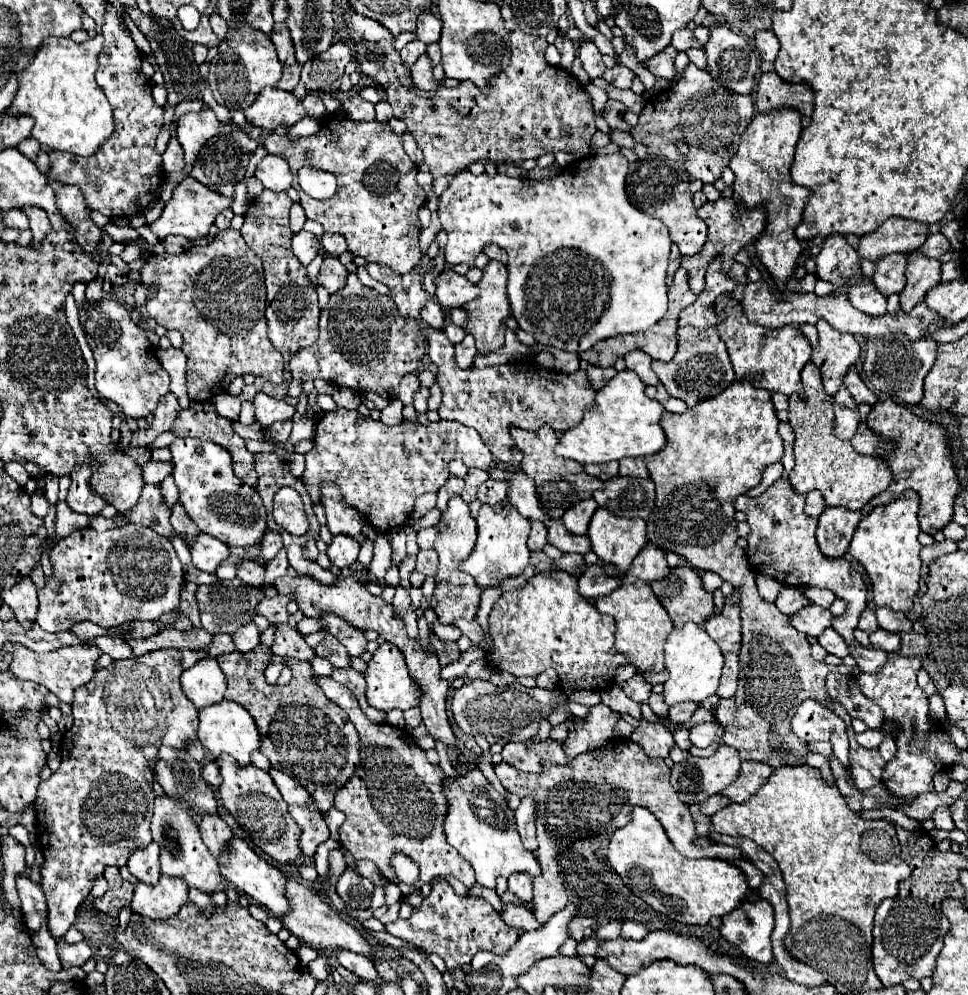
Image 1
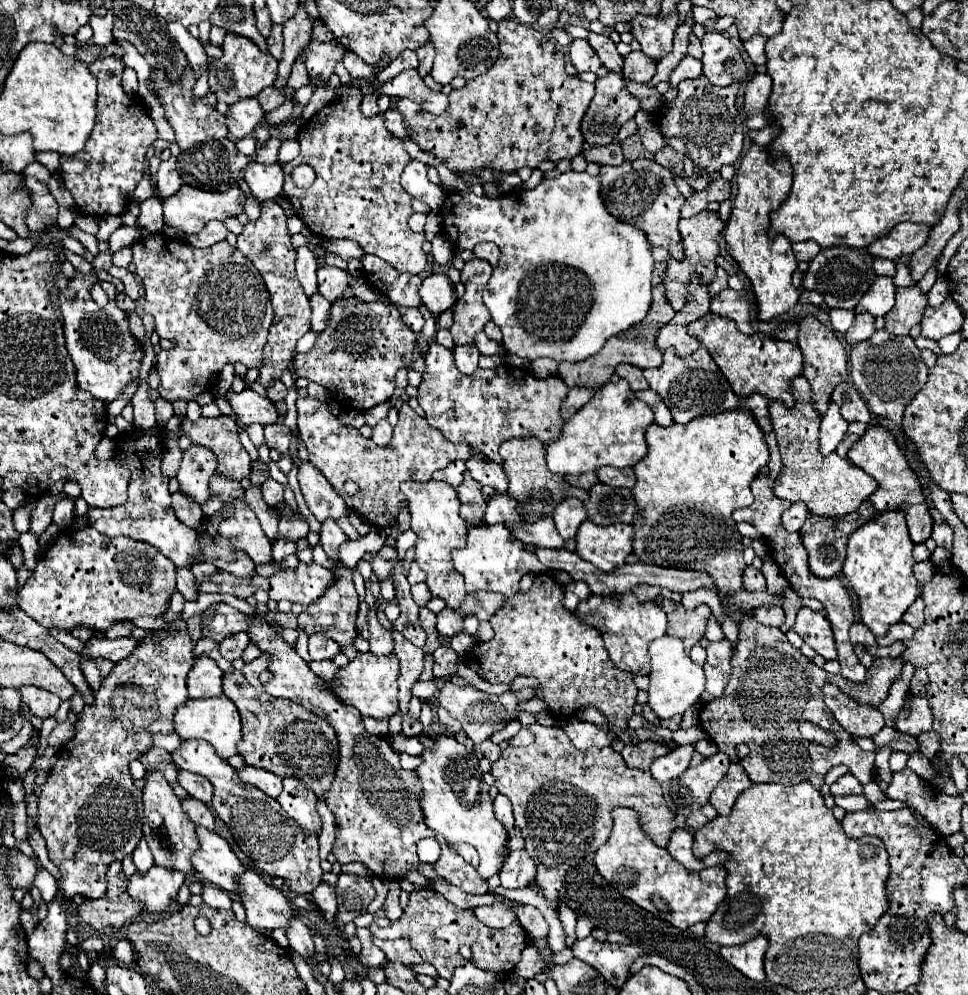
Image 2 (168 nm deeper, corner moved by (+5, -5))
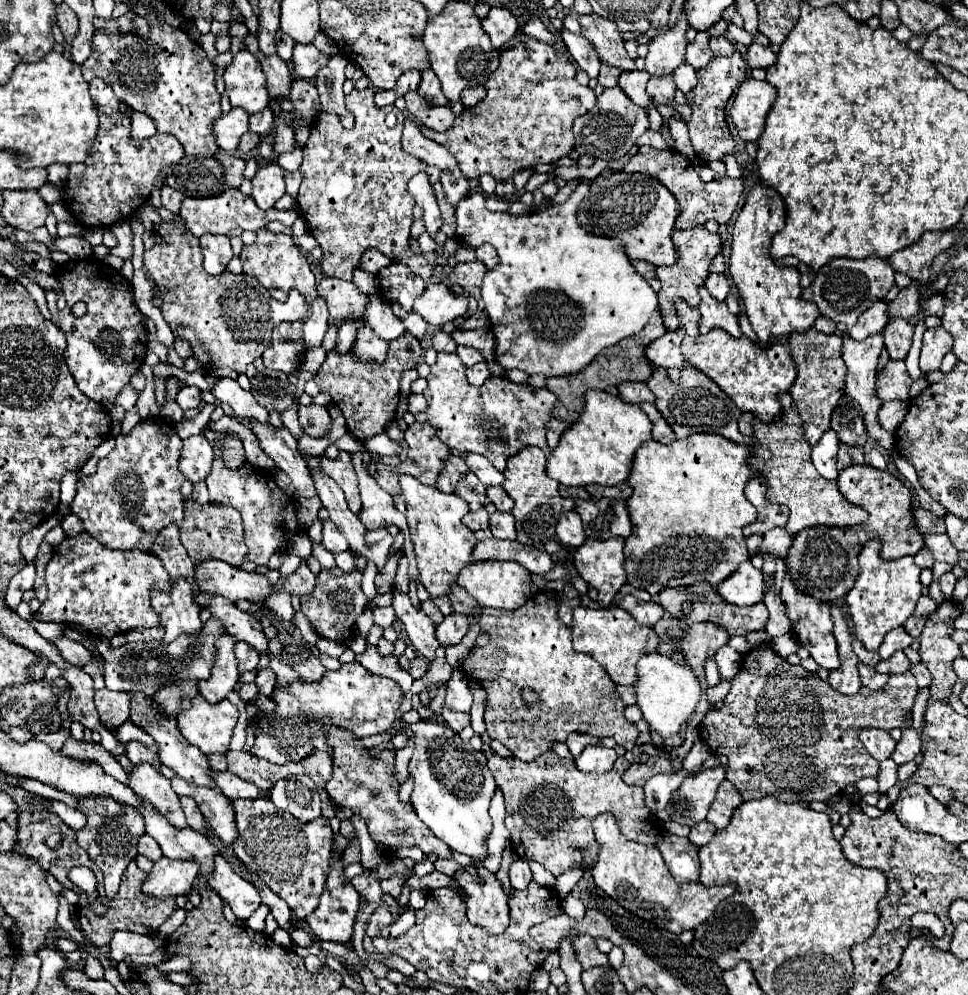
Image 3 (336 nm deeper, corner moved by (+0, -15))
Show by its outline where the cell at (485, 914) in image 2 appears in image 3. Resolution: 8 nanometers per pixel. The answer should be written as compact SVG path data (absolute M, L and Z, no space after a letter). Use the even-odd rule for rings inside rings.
M483 865L477 867L483 883L477 883L469 873L457 871L455 879L467 891L467 917L475 927L491 935L501 935L509 927L509 905L505 899L505 891L497 877L489 873Z

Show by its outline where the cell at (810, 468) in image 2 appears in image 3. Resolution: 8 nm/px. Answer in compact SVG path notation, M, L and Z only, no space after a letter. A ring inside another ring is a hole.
M783 393L779 397L783 405L783 413L773 423L763 423L755 417L755 437L761 443L753 449L753 457L749 459L749 465L755 469L757 475L761 475L767 481L767 501L787 505L791 515L787 521L787 529L793 533L799 533L805 527L817 527L817 525L831 525L831 527L853 527L859 523L865 523L867 511L859 505L853 505L845 501L841 495L837 481L829 481L817 473L817 469L811 463L811 445L805 443L805 431L803 421L797 415L795 401L791 393Z

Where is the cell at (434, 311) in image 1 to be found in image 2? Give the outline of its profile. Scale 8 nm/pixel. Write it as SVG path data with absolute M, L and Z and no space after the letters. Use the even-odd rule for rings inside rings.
M398 309L402 313L402 321L414 331L414 333L420 333L422 325L424 325L424 317L420 313L420 309Z

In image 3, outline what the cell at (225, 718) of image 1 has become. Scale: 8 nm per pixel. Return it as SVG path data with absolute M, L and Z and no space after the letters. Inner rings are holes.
M197 695L193 699L191 709L183 711L177 717L177 727L183 733L183 737L191 745L197 745L205 755L225 755L229 751L229 741L237 719L239 711L227 699L211 705L205 699L201 699L201 695Z

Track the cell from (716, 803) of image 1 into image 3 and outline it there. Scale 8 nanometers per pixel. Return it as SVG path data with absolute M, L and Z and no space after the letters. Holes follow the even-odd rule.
M701 821L701 823L697 823L697 825L691 827L689 841L695 843L697 847L701 847L701 845L705 845L705 843L711 841L711 837L715 835L715 831L717 831L717 829L713 827L713 823L709 823L709 821Z

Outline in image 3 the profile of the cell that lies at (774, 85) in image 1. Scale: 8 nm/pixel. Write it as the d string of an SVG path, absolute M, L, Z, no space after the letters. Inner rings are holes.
M745 79L745 83L741 83L731 107L731 121L735 123L743 141L757 141L761 137L767 113L775 99L777 91L767 81Z

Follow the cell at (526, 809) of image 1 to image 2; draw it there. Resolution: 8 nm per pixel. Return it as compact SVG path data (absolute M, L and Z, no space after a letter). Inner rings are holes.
M510 851L502 869L500 881L506 889L524 889L536 877L536 865L526 851Z

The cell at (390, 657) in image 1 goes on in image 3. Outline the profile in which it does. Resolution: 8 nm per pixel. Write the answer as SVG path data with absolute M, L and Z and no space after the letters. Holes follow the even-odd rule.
M355 661L341 665L339 671L327 671L317 683L293 683L289 691L273 691L271 697L277 709L263 719L261 735L255 739L251 753L263 759L267 757L271 763L287 763L303 759L311 749L331 753L331 747L321 735L321 729L327 725L345 727L357 737L385 733L395 721L405 693L393 679L373 675Z

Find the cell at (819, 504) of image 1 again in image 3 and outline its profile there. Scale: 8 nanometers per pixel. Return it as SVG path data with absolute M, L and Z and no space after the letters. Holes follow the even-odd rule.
M775 527L763 535L763 543L761 543L759 551L761 553L773 553L773 555L785 559L791 545L793 545L793 539L795 539L795 535L789 533L785 527Z

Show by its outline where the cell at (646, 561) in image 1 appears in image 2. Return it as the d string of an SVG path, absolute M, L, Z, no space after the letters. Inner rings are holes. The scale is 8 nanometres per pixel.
M636 585L632 589L632 595L636 595L640 603L648 603L648 601L654 601L660 595L660 587L654 587L654 585Z

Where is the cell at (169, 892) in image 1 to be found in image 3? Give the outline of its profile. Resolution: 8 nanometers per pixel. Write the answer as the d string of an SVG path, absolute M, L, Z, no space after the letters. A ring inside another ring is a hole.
M163 857L149 871L141 891L155 899L175 899L179 895L189 895L197 873L197 863L181 863Z

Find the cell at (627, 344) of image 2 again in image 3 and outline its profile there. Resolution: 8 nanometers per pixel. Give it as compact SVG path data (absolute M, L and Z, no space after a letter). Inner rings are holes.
M659 307L653 311L653 317L649 319L649 323L643 327L643 331L639 331L635 337L629 337L629 339L623 339L619 341L617 345L601 351L593 363L589 363L583 371L575 373L575 375L563 375L563 377L549 377L547 379L547 389L553 391L559 401L557 401L557 407L553 411L555 417L567 421L567 423L573 423L579 419L579 415L583 413L583 407L585 407L585 393L591 391L591 389L607 389L611 385L619 385L621 381L647 381L651 375L653 375L653 365L651 361L647 359L645 355L645 349L651 341L655 341L657 337L663 337L665 335L665 325L663 325L663 317L661 317L661 311Z

